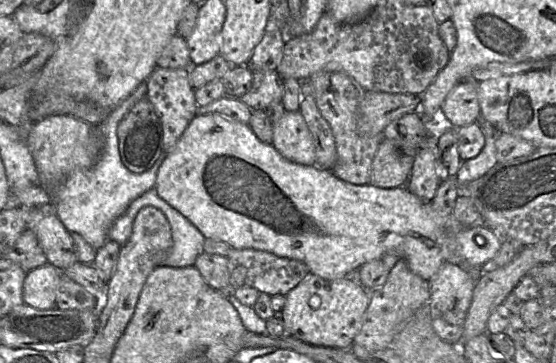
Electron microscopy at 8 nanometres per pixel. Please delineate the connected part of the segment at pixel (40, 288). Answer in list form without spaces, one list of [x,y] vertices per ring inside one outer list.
[[[50,263],[28,271],[23,283],[23,303],[37,309],[55,308],[61,274]]]

